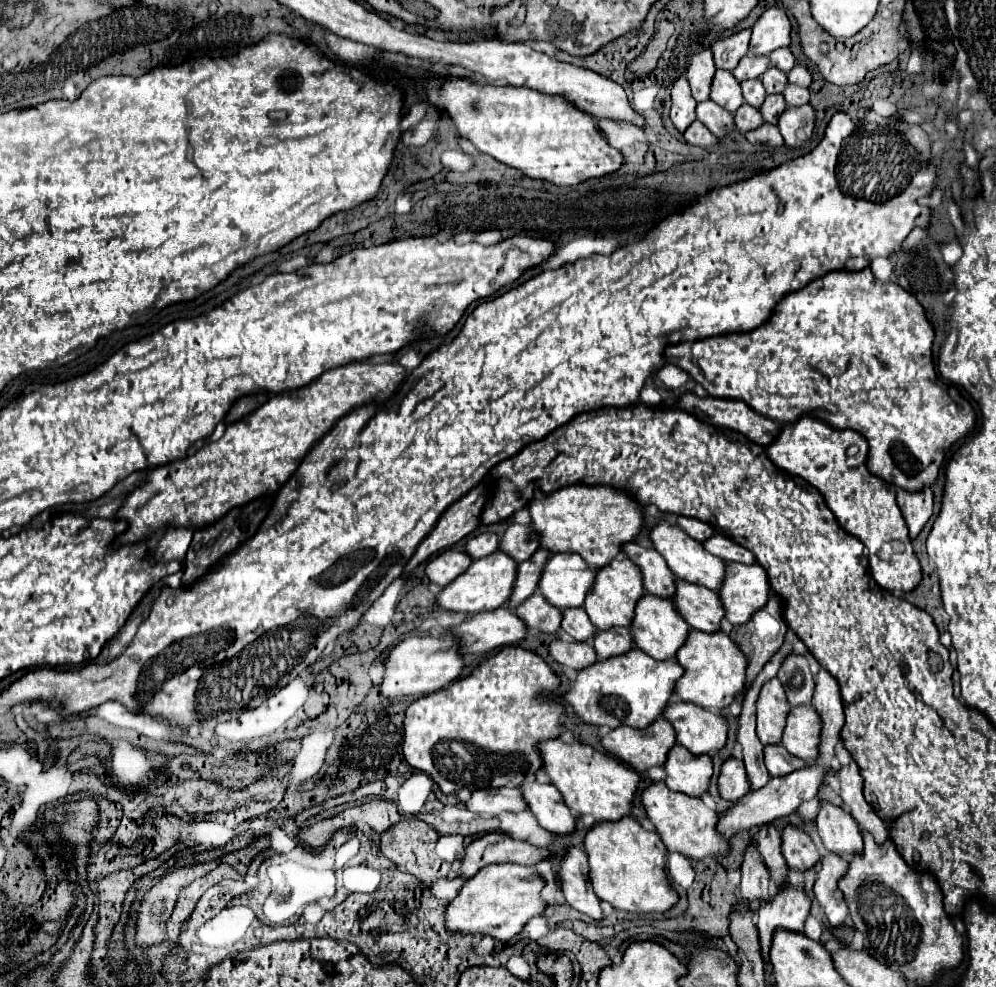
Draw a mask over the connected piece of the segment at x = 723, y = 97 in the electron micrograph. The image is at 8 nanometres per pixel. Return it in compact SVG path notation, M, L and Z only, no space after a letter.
M717 69L713 83L711 83L711 101L721 105L727 111L737 111L737 107L743 103L739 81L733 77L731 71Z

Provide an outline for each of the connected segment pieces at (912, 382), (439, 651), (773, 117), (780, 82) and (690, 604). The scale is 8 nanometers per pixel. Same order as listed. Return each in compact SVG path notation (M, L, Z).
M865 267L863 271L831 271L815 281L811 281L809 285L805 285L799 291L793 291L789 295L783 297L783 301L775 307L771 319L749 331L749 333L731 333L731 335L719 335L719 337L711 337L711 339L699 339L699 341L687 341L687 343L679 343L679 345L671 345L665 349L665 357L669 363L685 369L697 383L701 383L705 387L705 391L711 397L719 397L719 399L739 399L745 401L751 409L755 409L757 413L779 421L779 423L791 423L797 417L811 413L813 417L817 415L817 419L827 421L829 425L833 425L835 429L853 429L859 431L867 443L869 443L869 459L867 459L867 467L873 475L881 477L887 483L893 483L897 489L897 505L907 521L909 527L909 537L915 539L921 529L925 527L925 523L931 519L933 515L933 491L929 489L929 485L933 485L937 481L939 469L945 461L945 455L951 451L951 447L963 439L973 427L975 427L975 409L971 407L971 403L959 395L959 391L953 385L947 385L943 379L937 379L935 373L935 365L933 365L933 337L935 331L931 327L931 323L925 317L925 309L921 307L921 303L907 293L905 289L901 289L895 283L881 283L873 277L871 269Z
M407 637L397 643L383 661L383 681L379 683L379 695L385 699L421 697L435 693L455 681L463 671L463 661L457 655L455 637Z
M767 95L763 105L759 107L759 111L761 111L761 115L763 115L763 119L767 123L777 125L777 119L779 119L779 115L781 115L781 111L785 107L787 107L787 103L785 103L785 99L781 95Z
M769 67L767 73L763 73L761 81L763 81L763 87L767 93L781 93L783 87L787 85L787 75L775 67Z
M675 581L675 595L671 597L677 613L699 631L713 633L721 627L723 607L711 589L691 585L689 581Z

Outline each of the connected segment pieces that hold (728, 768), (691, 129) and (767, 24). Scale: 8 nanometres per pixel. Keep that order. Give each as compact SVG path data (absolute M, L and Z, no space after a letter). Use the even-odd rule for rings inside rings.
M729 757L723 761L721 773L717 779L717 789L719 789L719 795L727 801L737 801L745 793L749 793L749 781L741 759Z
M693 121L683 133L683 137L689 145L697 145L697 147L713 147L717 143L717 137L699 121Z
M769 7L753 25L749 53L769 55L773 49L789 45L791 23L781 7Z

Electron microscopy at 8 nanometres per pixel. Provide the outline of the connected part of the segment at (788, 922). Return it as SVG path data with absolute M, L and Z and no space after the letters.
M789 881L783 885L783 889L777 887L777 893L763 905L763 909L757 909L757 931L761 941L763 959L767 963L767 951L771 945L771 935L775 929L789 929L789 931L803 931L803 923L809 915L811 901L803 889L793 887Z

